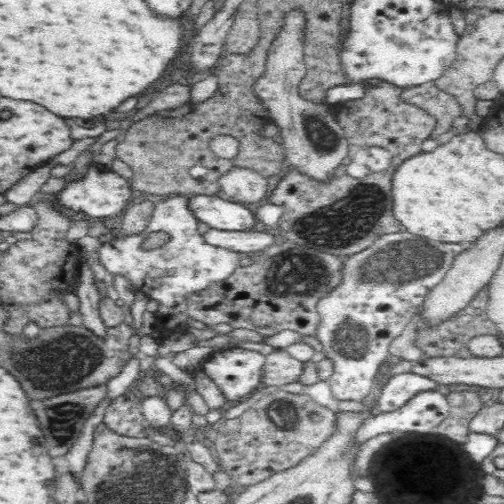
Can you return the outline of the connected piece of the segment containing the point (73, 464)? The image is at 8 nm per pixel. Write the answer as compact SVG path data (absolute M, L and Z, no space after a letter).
M108 399L101 404L100 408L94 410L94 414L84 423L82 434L78 436L76 442L70 448L70 452L66 454L66 458L68 458L68 472L72 474L72 478L76 478L76 484L81 481L80 478L86 466L88 454L92 450L95 430L102 422L102 418L104 418L107 404Z

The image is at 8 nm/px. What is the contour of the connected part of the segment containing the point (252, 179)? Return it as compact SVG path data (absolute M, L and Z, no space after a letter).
M232 167L220 177L220 198L233 203L258 204L266 201L268 179L252 169Z

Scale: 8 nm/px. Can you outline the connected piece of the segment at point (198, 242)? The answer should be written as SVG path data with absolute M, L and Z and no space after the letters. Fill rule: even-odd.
M175 194L163 197L154 204L144 230L128 235L118 232L117 237L102 243L100 248L100 261L115 279L123 278L133 290L142 292L162 308L162 312L156 314L154 322L154 332L161 335L177 335L189 330L194 318L186 309L187 297L227 280L240 267L243 254L208 244L198 234L197 228L198 222L184 207L181 195ZM151 232L166 232L168 242L164 242L160 248L144 250L143 240Z

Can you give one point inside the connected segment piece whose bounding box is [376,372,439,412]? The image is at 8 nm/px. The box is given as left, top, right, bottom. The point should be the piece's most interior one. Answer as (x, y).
(397, 391)

